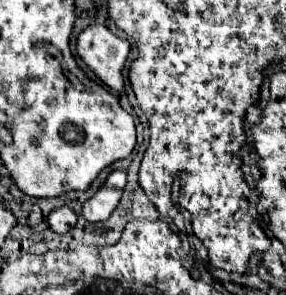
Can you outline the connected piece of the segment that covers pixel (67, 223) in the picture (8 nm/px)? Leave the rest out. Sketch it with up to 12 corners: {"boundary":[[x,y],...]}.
{"boundary":[[60,207],[48,215],[50,229],[68,233],[76,225],[76,213]]}

